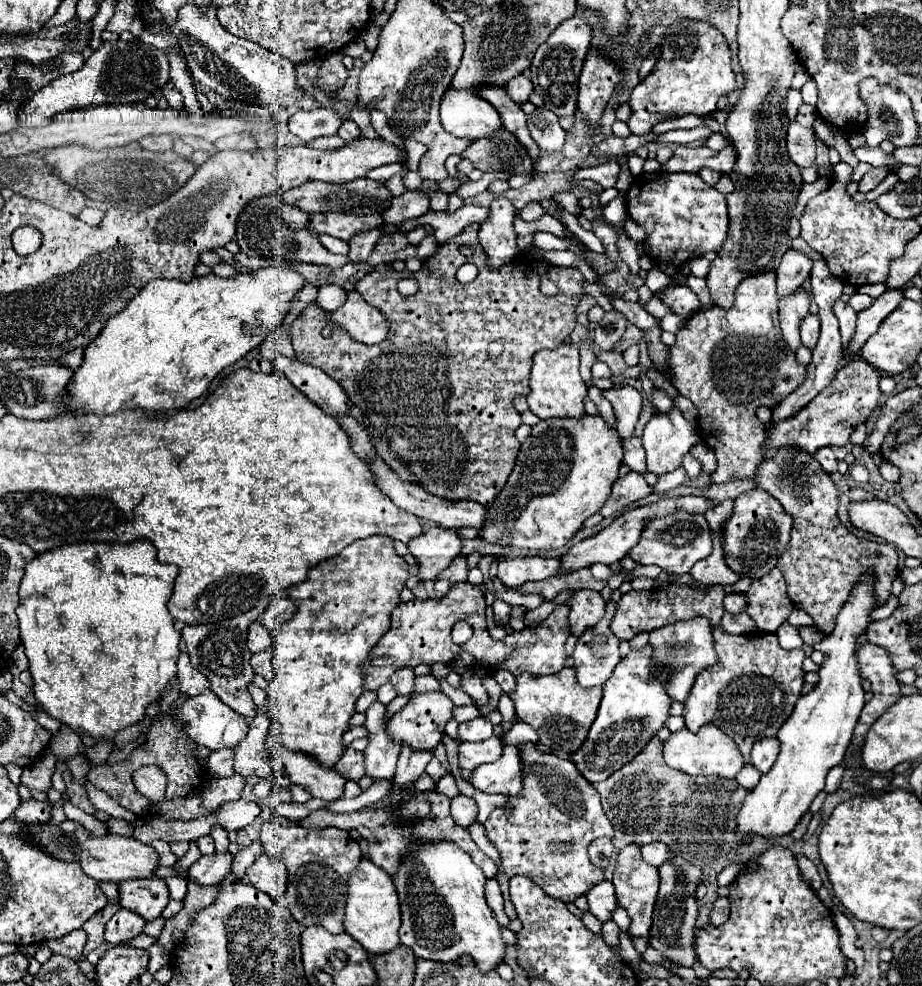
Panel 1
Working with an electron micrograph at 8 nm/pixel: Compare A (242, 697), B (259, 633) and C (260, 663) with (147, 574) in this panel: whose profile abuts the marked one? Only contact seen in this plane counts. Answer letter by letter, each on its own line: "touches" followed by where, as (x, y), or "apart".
A: touches (181, 637)
B: apart
C: apart

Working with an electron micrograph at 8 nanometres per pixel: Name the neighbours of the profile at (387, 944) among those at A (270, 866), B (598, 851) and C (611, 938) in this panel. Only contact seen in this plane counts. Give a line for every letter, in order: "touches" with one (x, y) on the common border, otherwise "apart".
A: apart
B: apart
C: apart

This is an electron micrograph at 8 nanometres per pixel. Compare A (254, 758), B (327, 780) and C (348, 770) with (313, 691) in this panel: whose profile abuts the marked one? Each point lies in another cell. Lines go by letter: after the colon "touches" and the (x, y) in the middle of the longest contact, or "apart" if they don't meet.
A: touches (264, 751)
B: touches (304, 754)
C: touches (340, 758)

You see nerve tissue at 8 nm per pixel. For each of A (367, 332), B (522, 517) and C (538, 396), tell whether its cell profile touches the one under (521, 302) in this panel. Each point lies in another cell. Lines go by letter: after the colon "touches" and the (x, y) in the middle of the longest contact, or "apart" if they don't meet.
A: touches (346, 330)
B: touches (507, 478)
C: touches (532, 361)

